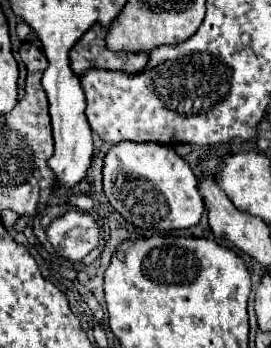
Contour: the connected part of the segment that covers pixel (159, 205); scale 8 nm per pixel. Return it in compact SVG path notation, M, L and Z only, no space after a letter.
M120 142L104 156L102 186L112 208L138 228L176 230L198 224L204 200L196 174L172 148L156 142Z

